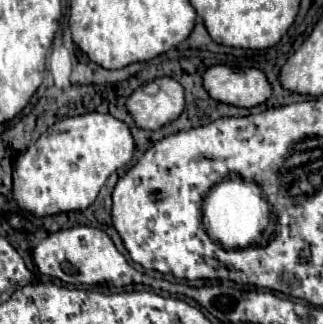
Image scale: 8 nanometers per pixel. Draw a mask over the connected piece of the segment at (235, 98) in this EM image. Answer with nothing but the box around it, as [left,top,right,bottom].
[202,66,272,108]

